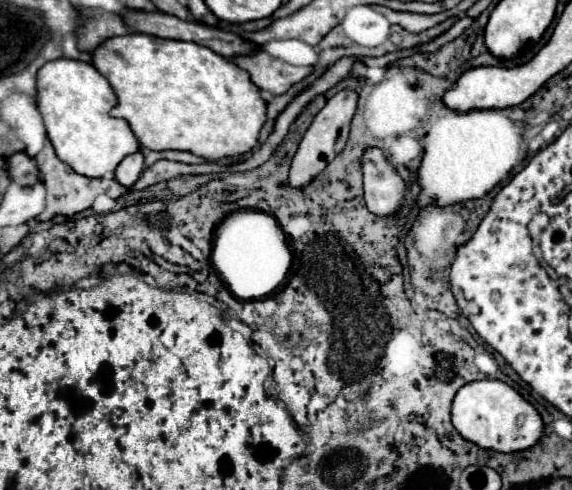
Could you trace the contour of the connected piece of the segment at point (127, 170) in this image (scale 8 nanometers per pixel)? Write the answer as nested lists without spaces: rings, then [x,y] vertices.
[[[141,151],[131,153],[131,155],[127,155],[127,157],[117,165],[117,169],[115,169],[115,179],[117,179],[123,187],[131,187],[131,185],[139,179],[139,175],[141,175],[143,169],[145,169],[145,165],[143,165],[143,153],[141,153]]]

